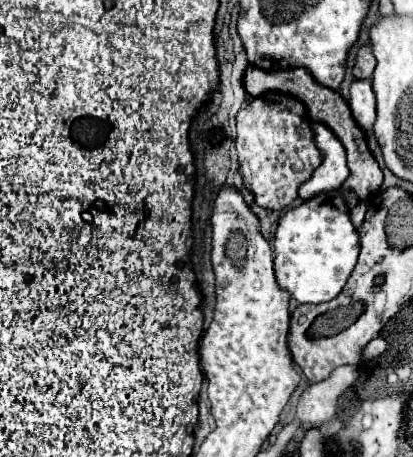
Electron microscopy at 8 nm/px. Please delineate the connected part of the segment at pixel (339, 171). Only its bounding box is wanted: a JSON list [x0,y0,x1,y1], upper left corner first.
[299,120,349,200]

